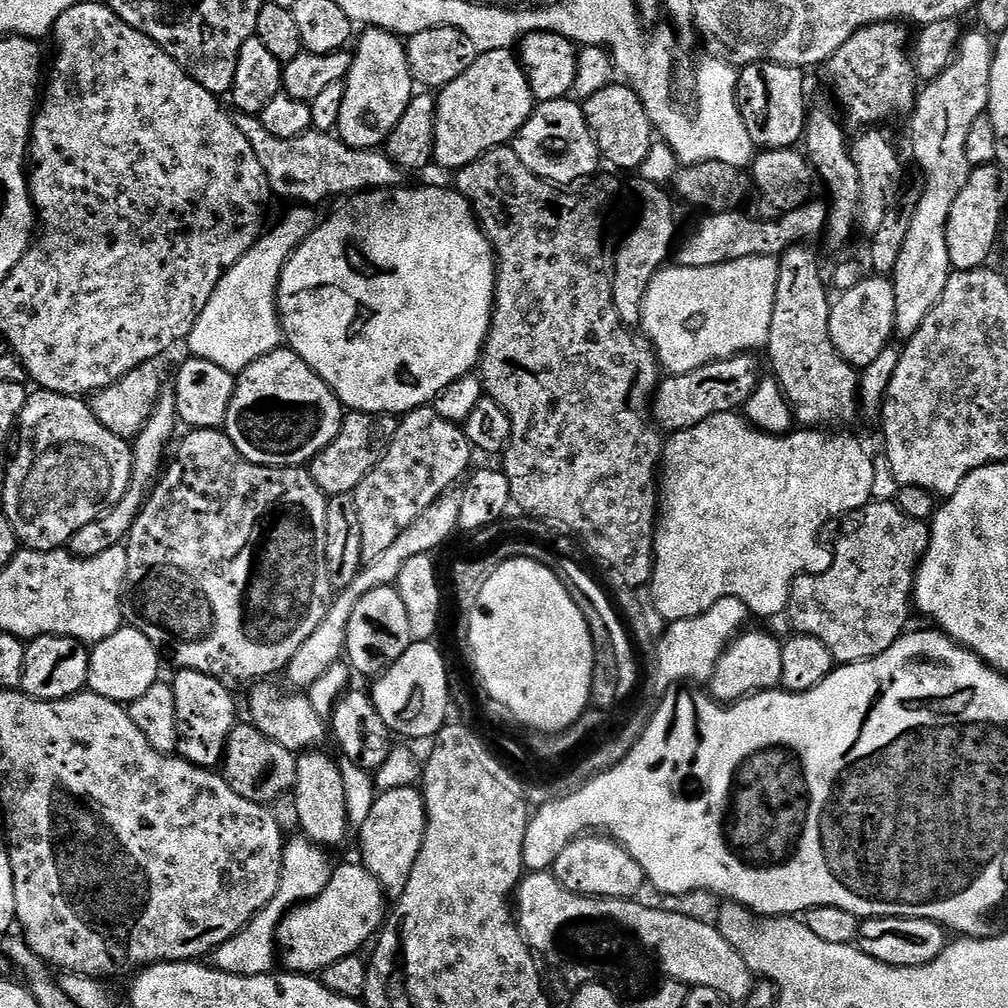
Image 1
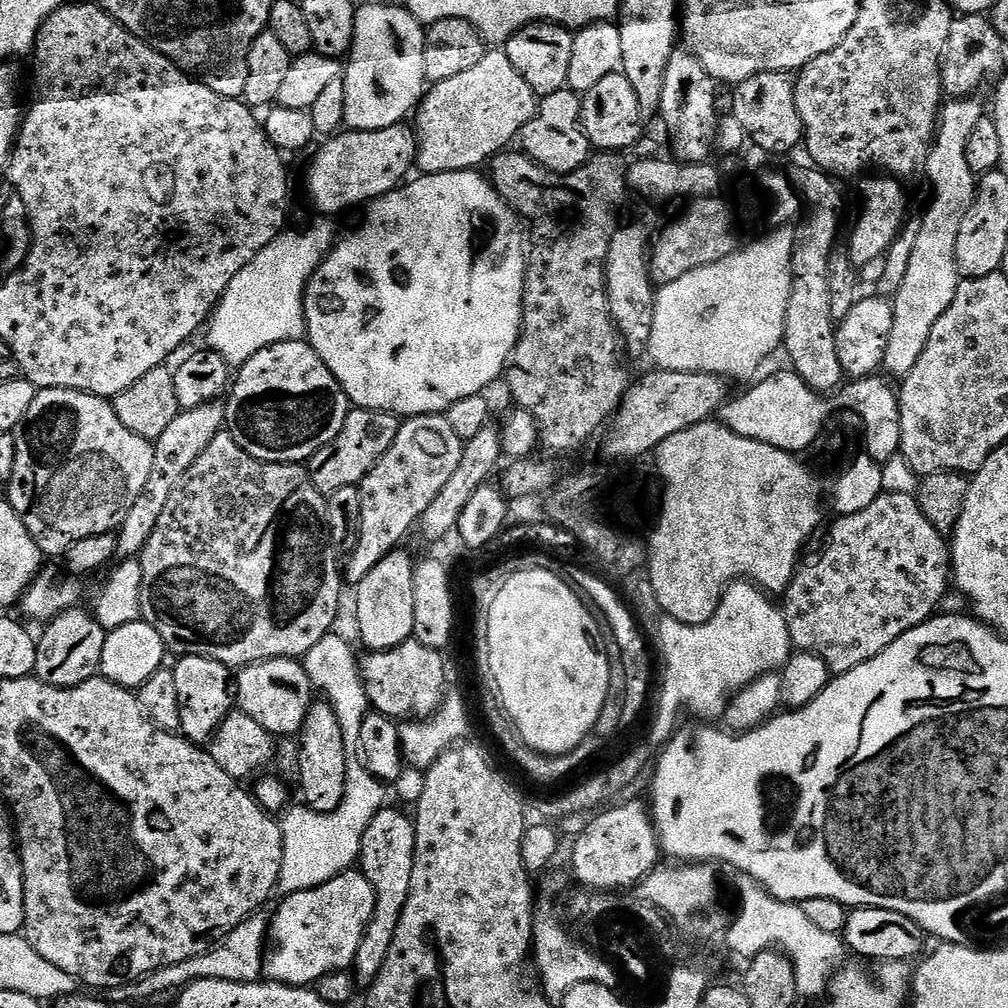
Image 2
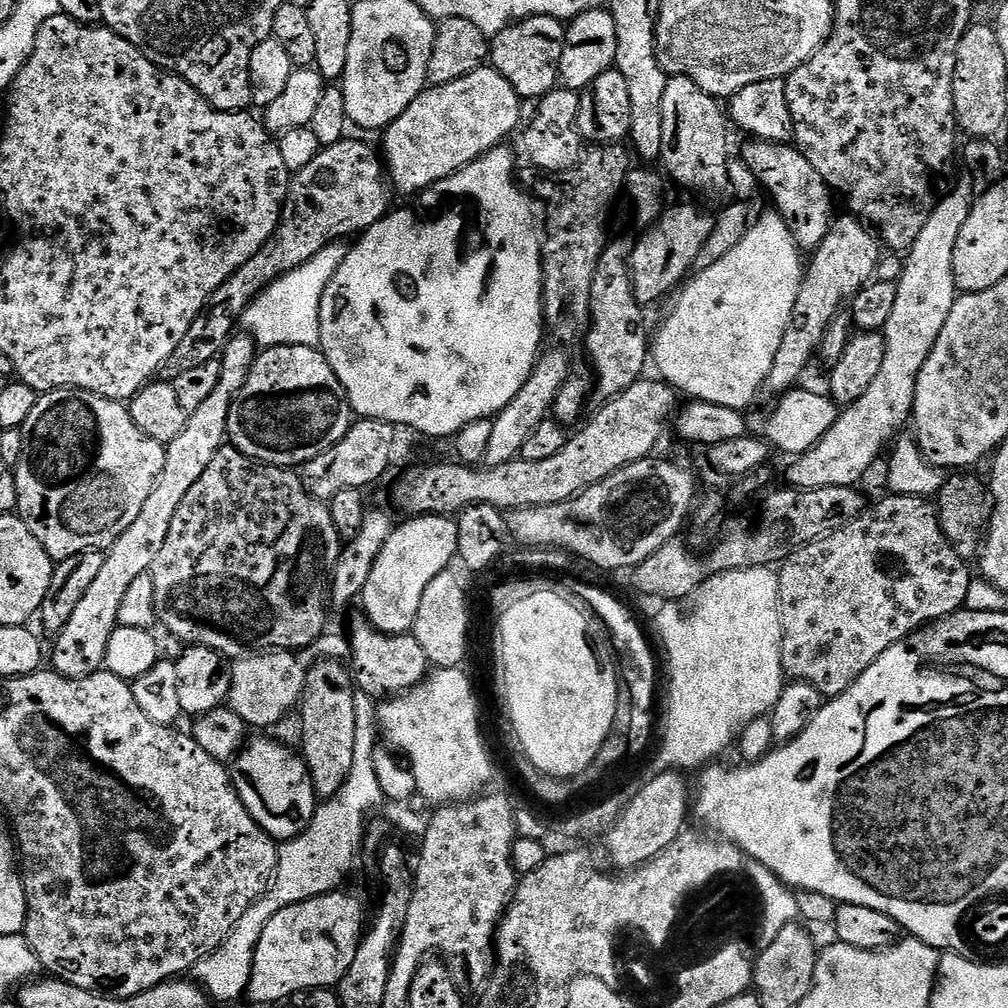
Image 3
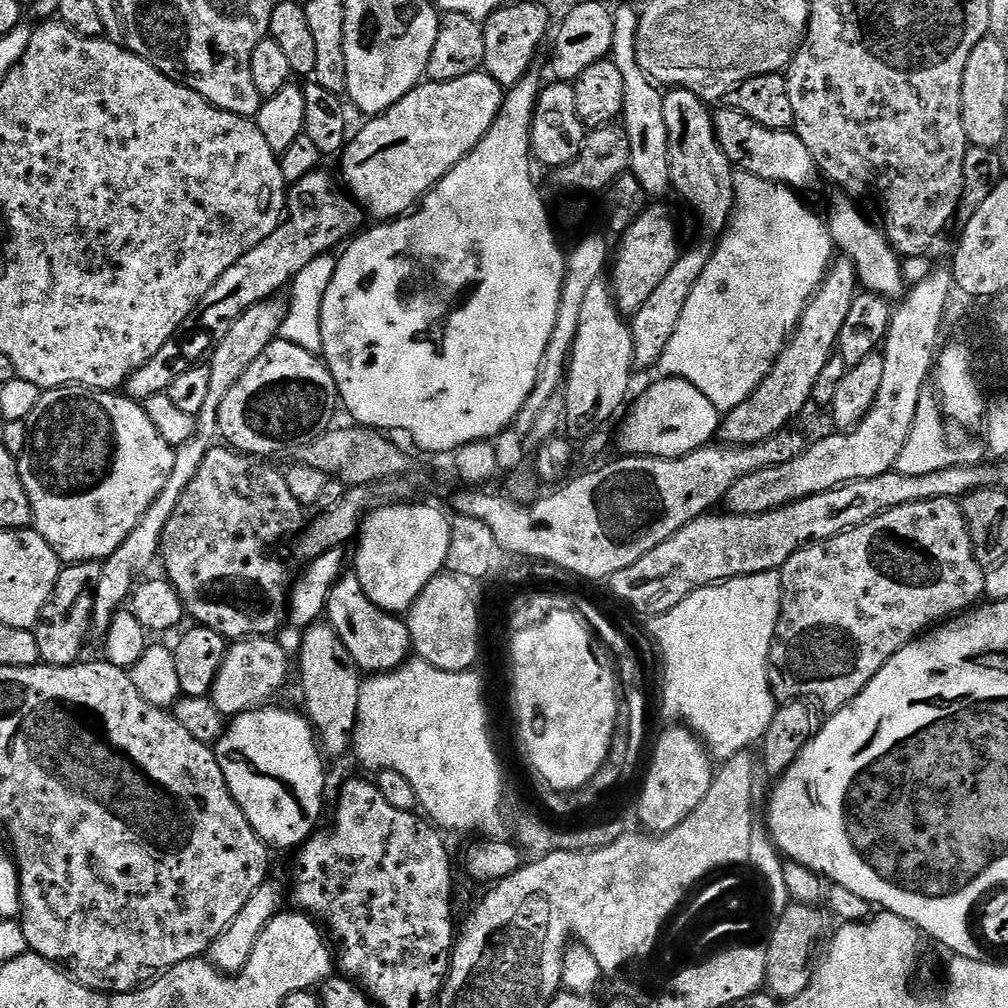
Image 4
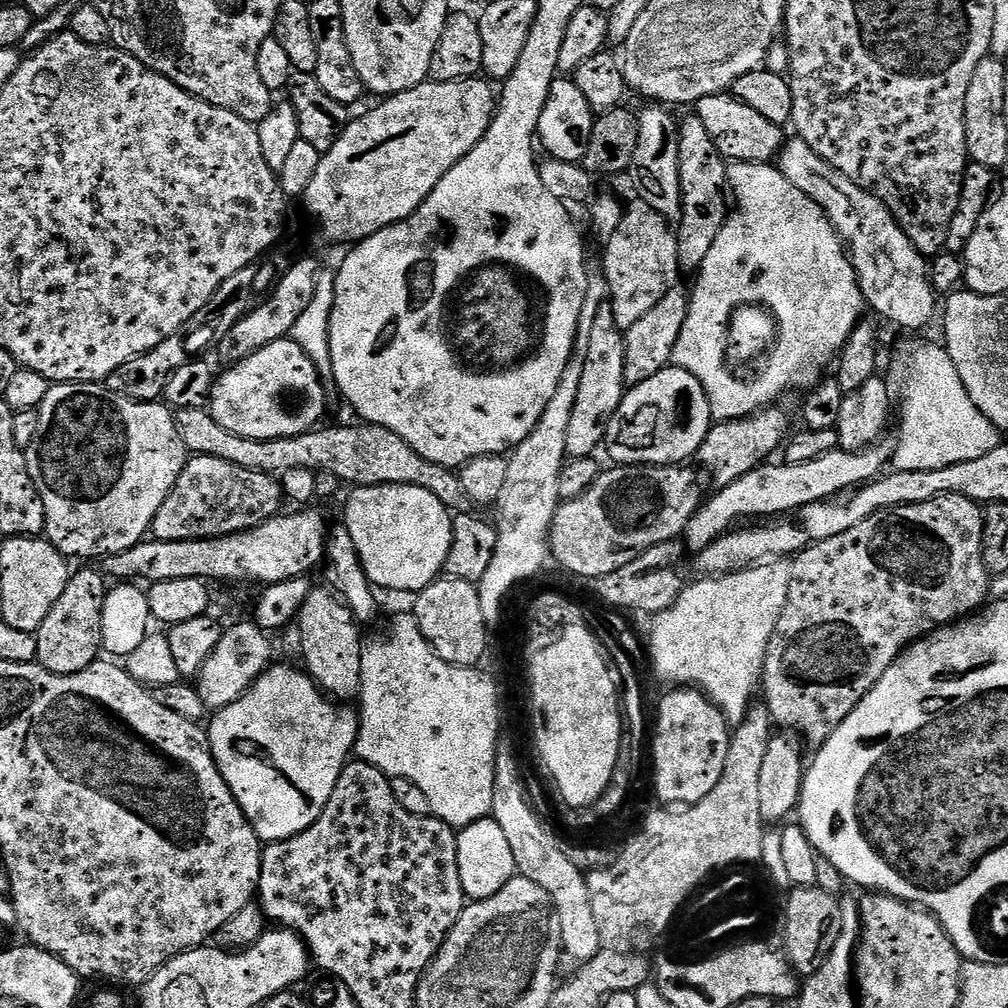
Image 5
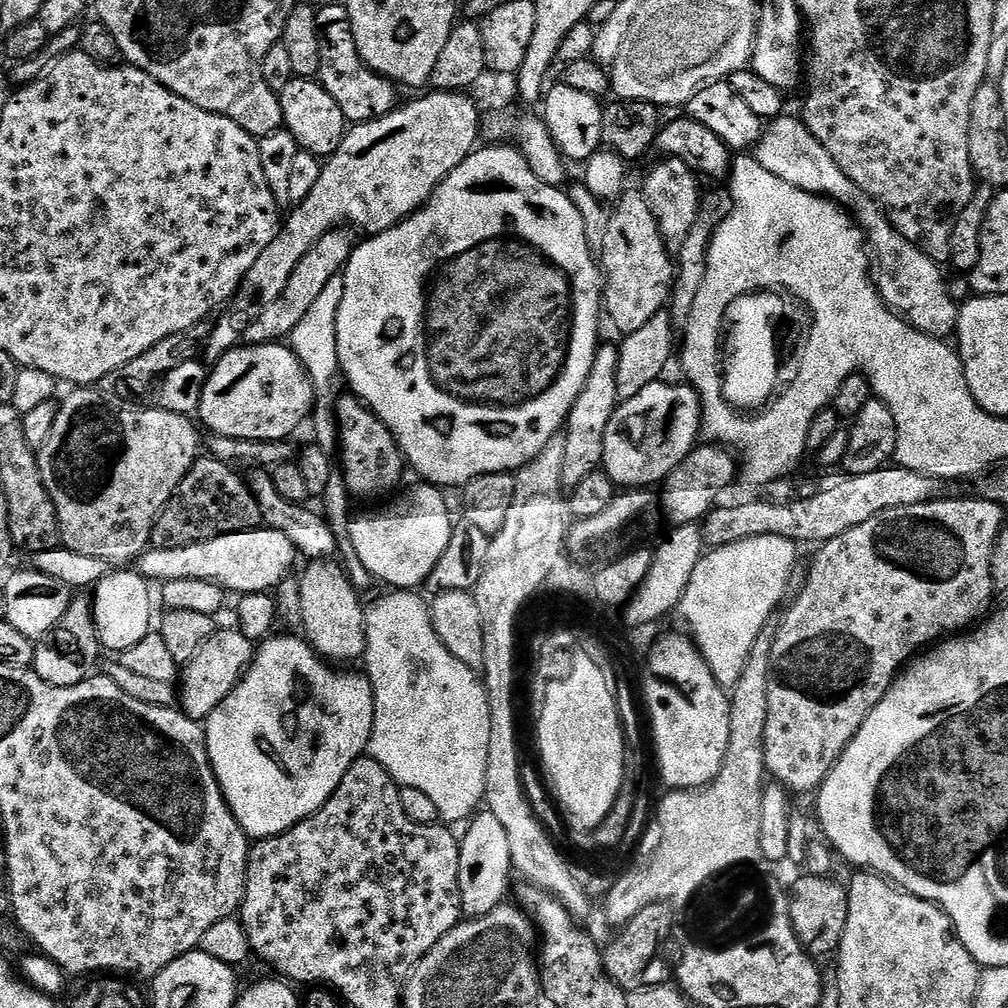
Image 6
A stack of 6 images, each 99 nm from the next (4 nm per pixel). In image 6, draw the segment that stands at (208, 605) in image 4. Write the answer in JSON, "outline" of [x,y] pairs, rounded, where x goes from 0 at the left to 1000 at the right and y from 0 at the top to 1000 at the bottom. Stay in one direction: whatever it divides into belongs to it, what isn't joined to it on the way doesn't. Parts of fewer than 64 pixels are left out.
{"outline":[[[209,450],[195,454],[156,512],[151,540],[157,544],[176,544],[204,534],[259,523],[256,498],[246,484],[245,475],[234,468],[237,467],[231,461],[221,460]]]}

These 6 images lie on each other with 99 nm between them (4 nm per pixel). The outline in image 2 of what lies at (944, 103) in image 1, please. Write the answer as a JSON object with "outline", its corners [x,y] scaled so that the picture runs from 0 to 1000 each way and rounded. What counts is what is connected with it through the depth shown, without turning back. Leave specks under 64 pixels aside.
{"outline":[[[944,97],[934,106],[919,164],[921,179],[925,182],[925,199],[921,202],[921,211],[913,218],[913,231],[903,256],[903,265],[885,302],[887,323],[883,323],[876,363],[882,374],[896,375],[903,371],[907,359],[915,353],[927,319],[931,319],[931,315],[942,308],[942,300],[946,300],[948,285],[954,277],[948,268],[950,228],[958,208],[962,208],[966,200],[970,182],[969,173],[958,161],[958,143],[966,125],[977,113],[977,104],[975,107],[968,97]]]}

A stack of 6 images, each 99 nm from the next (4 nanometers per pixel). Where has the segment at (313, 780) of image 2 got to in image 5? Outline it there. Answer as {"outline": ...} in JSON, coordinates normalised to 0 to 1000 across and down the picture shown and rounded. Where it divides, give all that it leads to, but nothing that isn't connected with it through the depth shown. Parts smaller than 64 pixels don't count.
{"outline":[[[311,582],[298,603],[296,620],[298,643],[302,646],[301,662],[322,690],[333,696],[349,696],[356,691],[359,677],[359,623],[340,595],[324,582],[318,582]]]}

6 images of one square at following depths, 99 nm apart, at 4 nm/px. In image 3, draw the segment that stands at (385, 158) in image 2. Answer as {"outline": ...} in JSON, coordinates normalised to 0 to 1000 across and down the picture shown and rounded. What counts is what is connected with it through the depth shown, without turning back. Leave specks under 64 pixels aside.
{"outline":[[[348,137],[320,144],[312,159],[289,176],[281,217],[272,232],[248,260],[241,262],[224,281],[212,288],[208,304],[203,305],[197,317],[191,319],[190,329],[203,329],[208,336],[218,338],[231,332],[240,308],[274,275],[307,259],[325,241],[345,236],[348,230],[359,232],[385,213],[385,190],[383,164],[374,148],[372,151],[367,144]]]}

